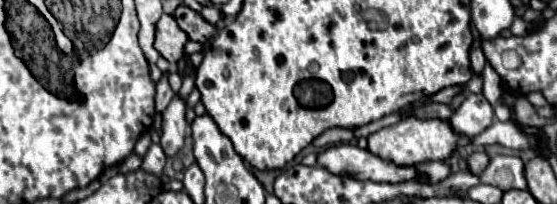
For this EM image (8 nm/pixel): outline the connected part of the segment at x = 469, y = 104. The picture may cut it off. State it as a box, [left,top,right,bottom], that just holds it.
[450,93,494,137]

